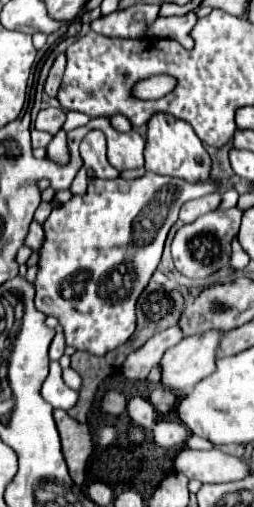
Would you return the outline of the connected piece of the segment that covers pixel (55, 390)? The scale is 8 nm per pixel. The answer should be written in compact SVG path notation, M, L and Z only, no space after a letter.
M58 361L50 363L48 379L44 381L44 399L54 407L54 409L70 409L78 401L78 393L72 391L64 381L62 381L62 369Z

